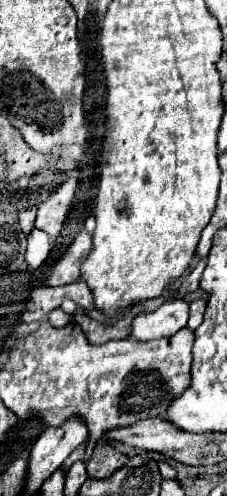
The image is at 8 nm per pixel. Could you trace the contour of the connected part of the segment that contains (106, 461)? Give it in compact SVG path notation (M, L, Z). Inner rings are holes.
M100 443L100 445L94 447L94 453L92 453L90 461L86 463L88 477L92 477L92 479L106 479L114 471L118 471L126 461L128 461L128 457L118 453L112 445Z

